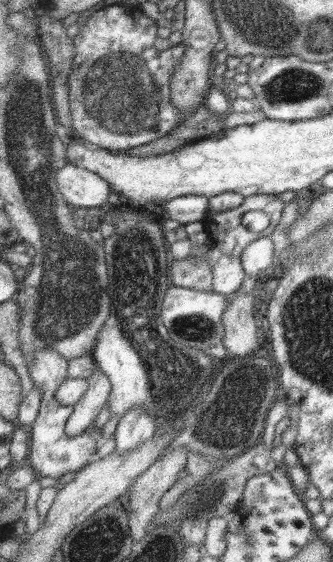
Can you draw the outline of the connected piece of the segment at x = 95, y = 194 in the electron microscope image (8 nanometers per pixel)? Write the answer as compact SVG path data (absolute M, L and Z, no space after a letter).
M67 163L56 171L55 182L60 195L73 209L107 207L110 186L95 173Z

